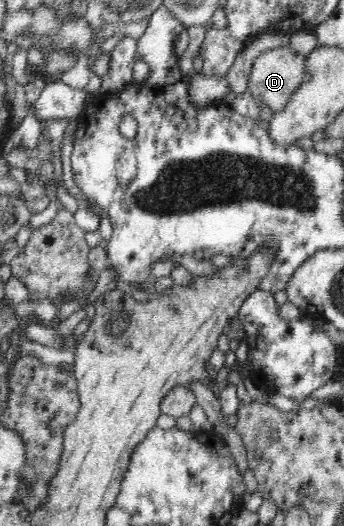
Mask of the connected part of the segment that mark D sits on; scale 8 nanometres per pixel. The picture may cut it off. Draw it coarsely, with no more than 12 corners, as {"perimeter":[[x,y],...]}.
{"perimeter":[[286,46],[254,59],[247,88],[259,108],[286,107],[306,55]]}

